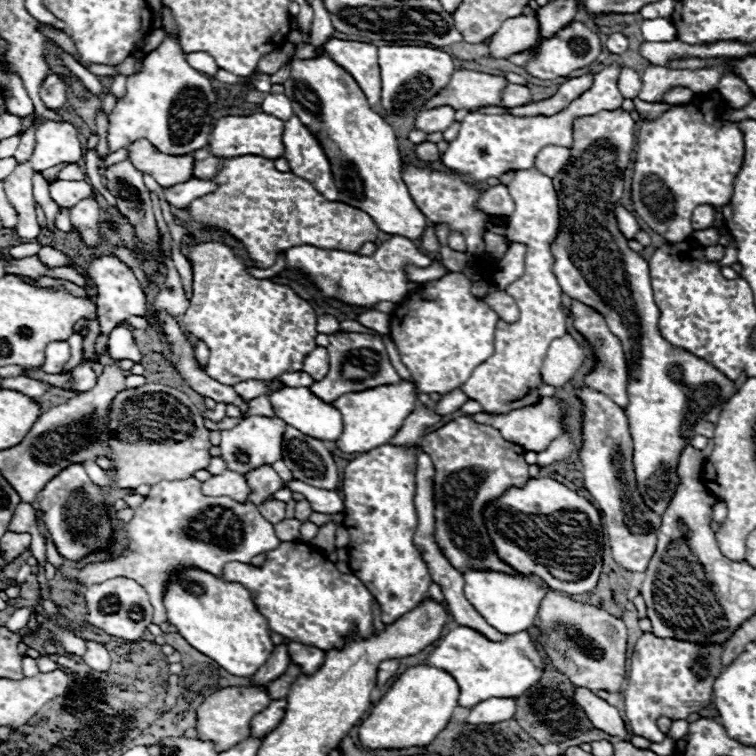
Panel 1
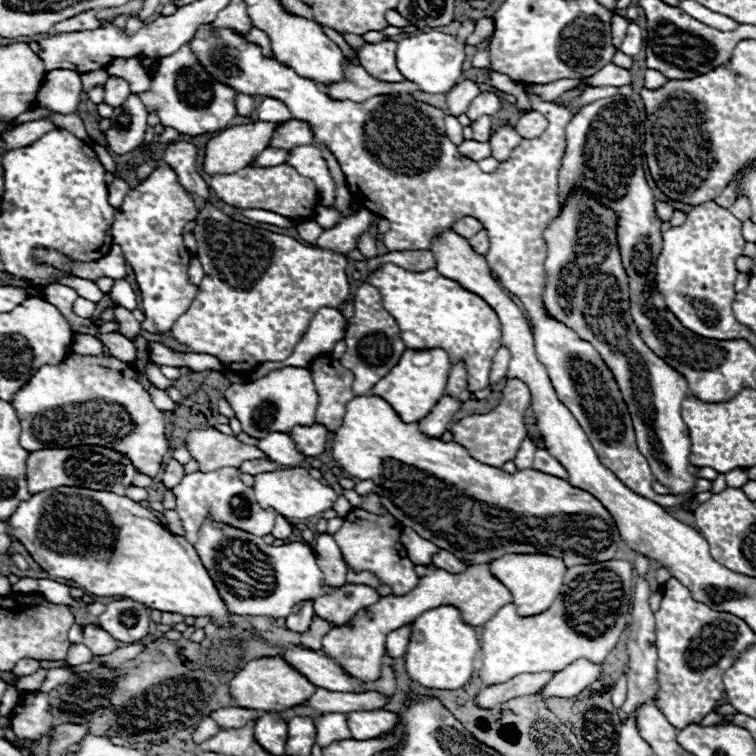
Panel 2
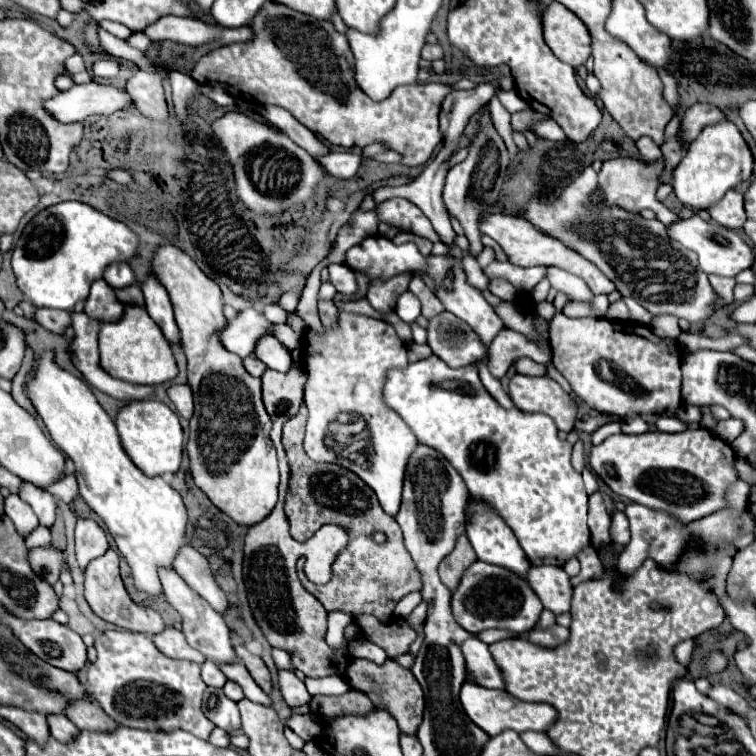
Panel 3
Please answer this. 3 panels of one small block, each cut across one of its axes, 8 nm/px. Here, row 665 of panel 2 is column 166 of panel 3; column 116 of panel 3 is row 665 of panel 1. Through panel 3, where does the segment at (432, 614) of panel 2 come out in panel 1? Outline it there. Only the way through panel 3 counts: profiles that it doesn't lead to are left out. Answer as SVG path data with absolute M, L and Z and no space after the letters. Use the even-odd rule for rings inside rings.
M428 664L410 666L382 696L370 716L360 724L360 744L370 750L428 746L450 722L452 712L458 706L458 696L460 688L454 676L448 676L446 670Z

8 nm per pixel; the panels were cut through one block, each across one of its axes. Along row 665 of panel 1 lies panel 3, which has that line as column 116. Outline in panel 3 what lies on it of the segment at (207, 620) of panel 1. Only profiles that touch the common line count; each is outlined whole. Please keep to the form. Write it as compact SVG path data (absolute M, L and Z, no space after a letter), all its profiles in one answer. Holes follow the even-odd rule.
M60 202L50 208L38 212L24 228L16 250L12 254L12 268L16 274L16 284L24 292L24 296L36 308L60 308L72 310L78 300L86 300L90 292L90 284L104 276L104 270L114 262L132 262L138 256L140 238L130 230L124 222L106 216L104 212L96 210L84 202Z

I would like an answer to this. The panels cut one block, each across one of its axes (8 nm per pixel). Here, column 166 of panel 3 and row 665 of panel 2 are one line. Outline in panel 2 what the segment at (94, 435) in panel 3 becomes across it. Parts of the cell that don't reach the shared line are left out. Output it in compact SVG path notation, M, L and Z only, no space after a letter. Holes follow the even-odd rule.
M606 560L606 564L578 564L568 568L564 576L564 586L546 612L520 616L516 604L506 604L504 608L500 608L498 614L482 626L482 668L478 672L482 682L486 686L492 686L526 672L558 672L578 658L602 662L616 646L620 634L628 624L632 610L632 574L634 568L626 560Z

